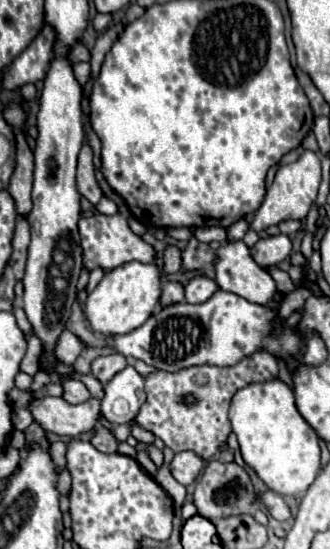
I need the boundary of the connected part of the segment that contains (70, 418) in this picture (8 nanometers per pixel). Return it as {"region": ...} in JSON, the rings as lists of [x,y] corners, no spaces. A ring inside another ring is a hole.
{"region":[[[43,396],[29,402],[29,412],[33,422],[37,422],[45,432],[75,438],[77,434],[93,430],[99,416],[99,400],[91,398],[71,406],[63,398]]]}

